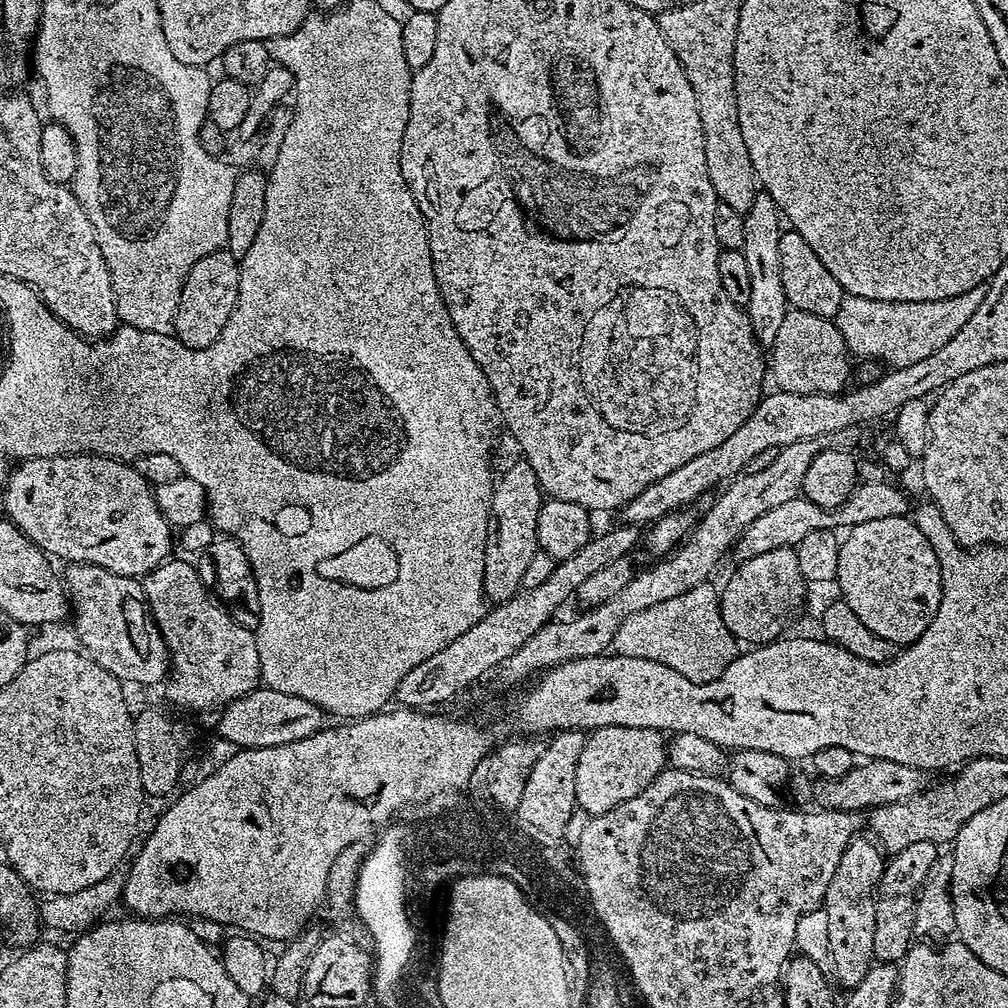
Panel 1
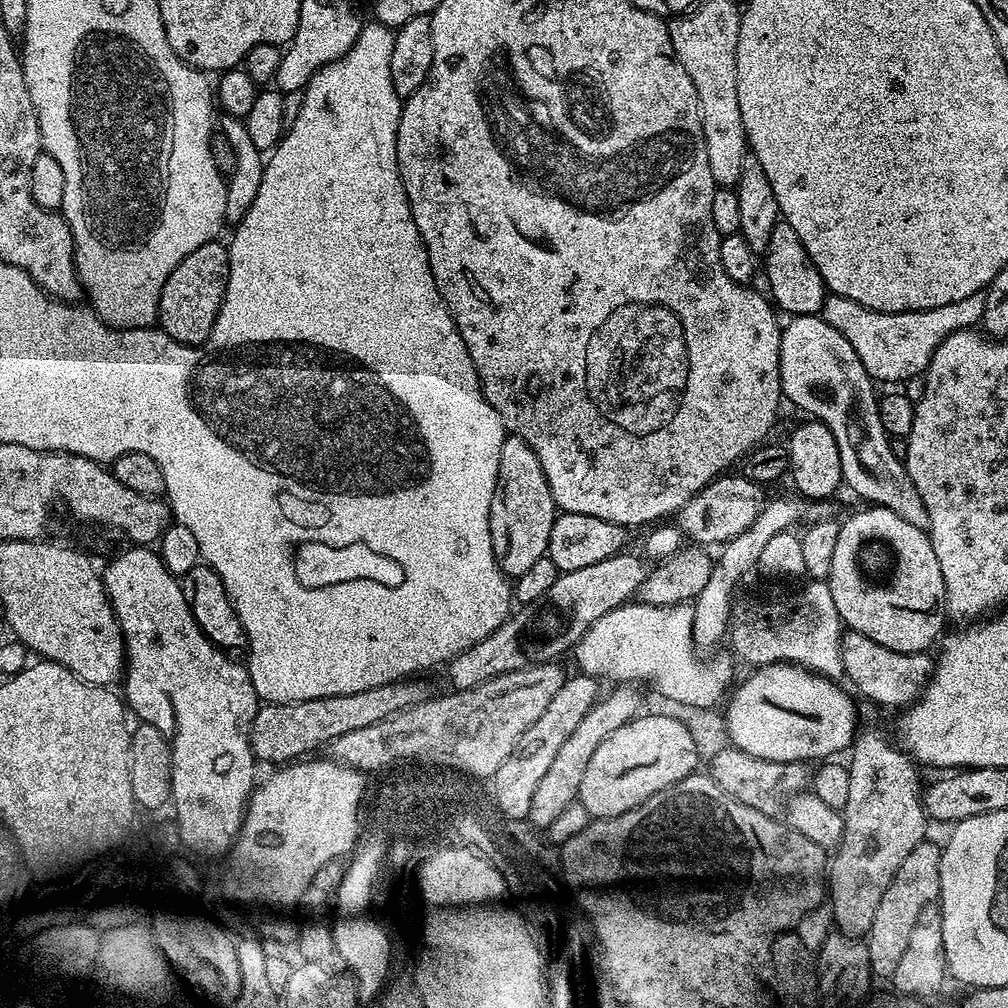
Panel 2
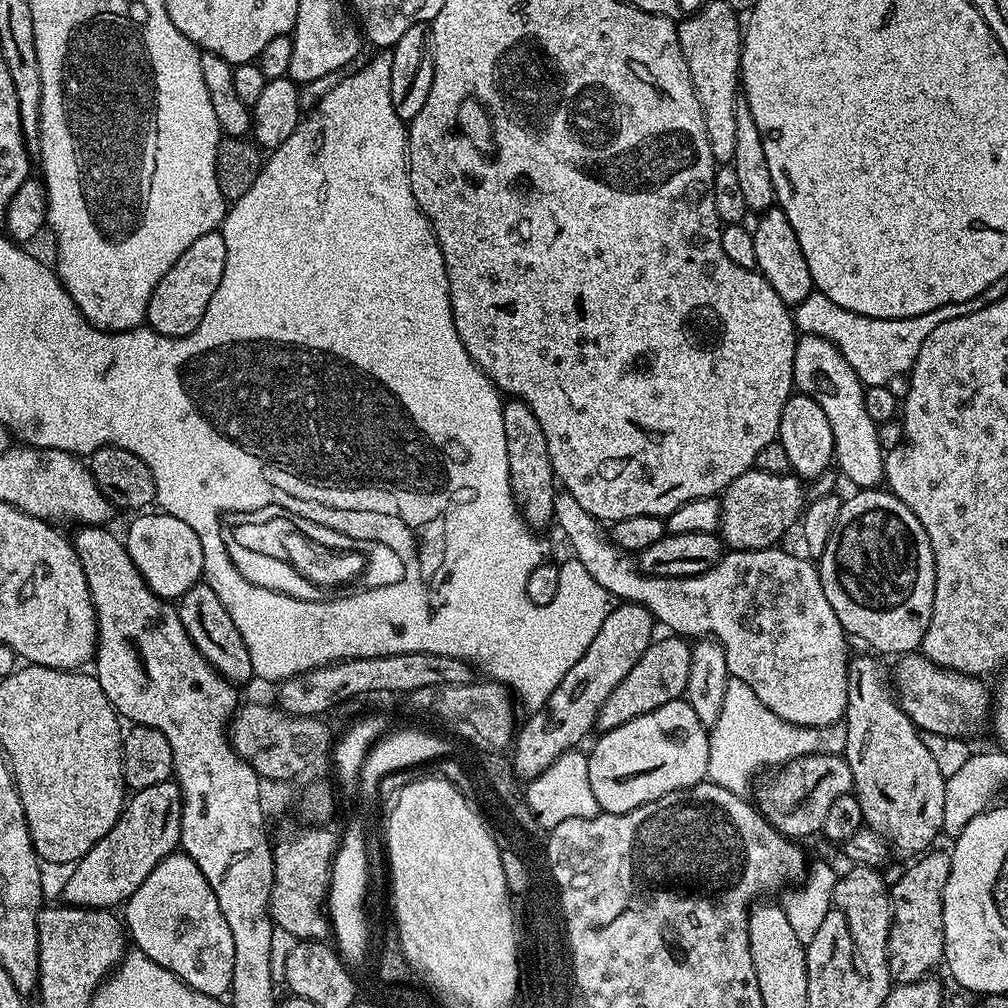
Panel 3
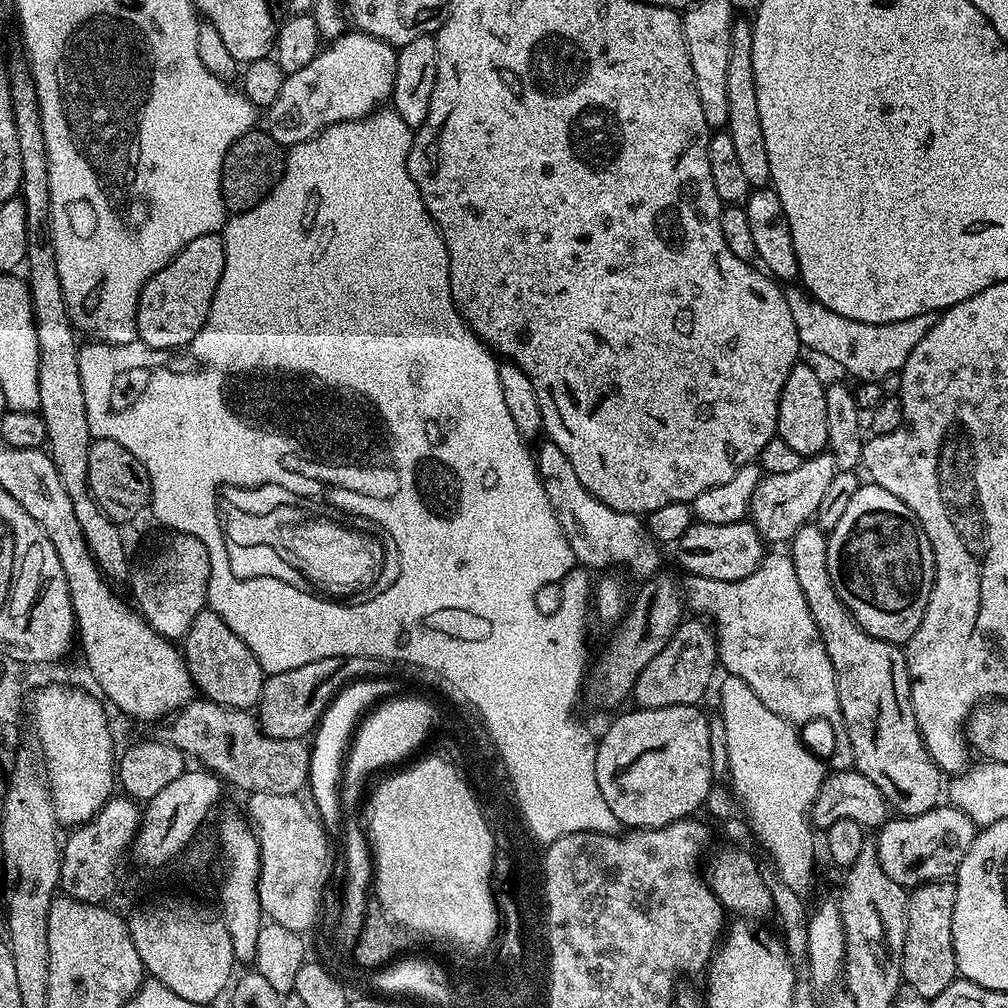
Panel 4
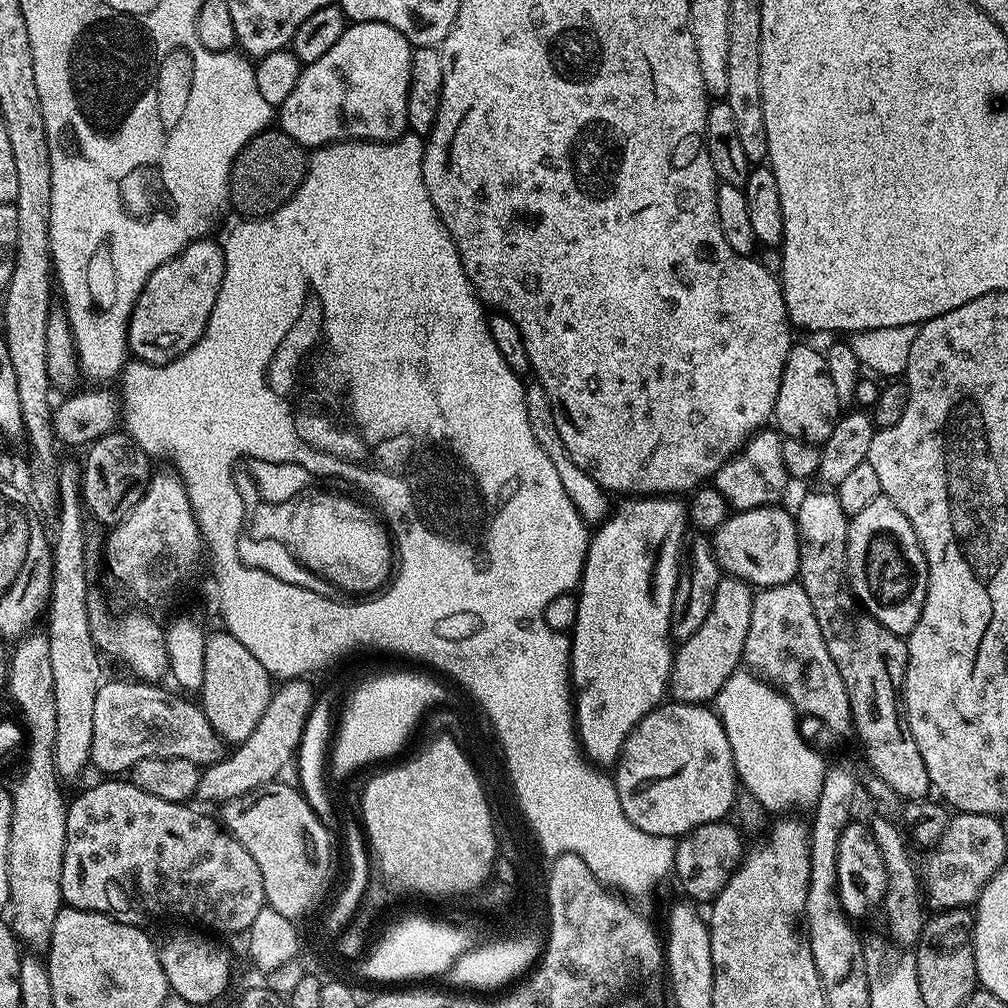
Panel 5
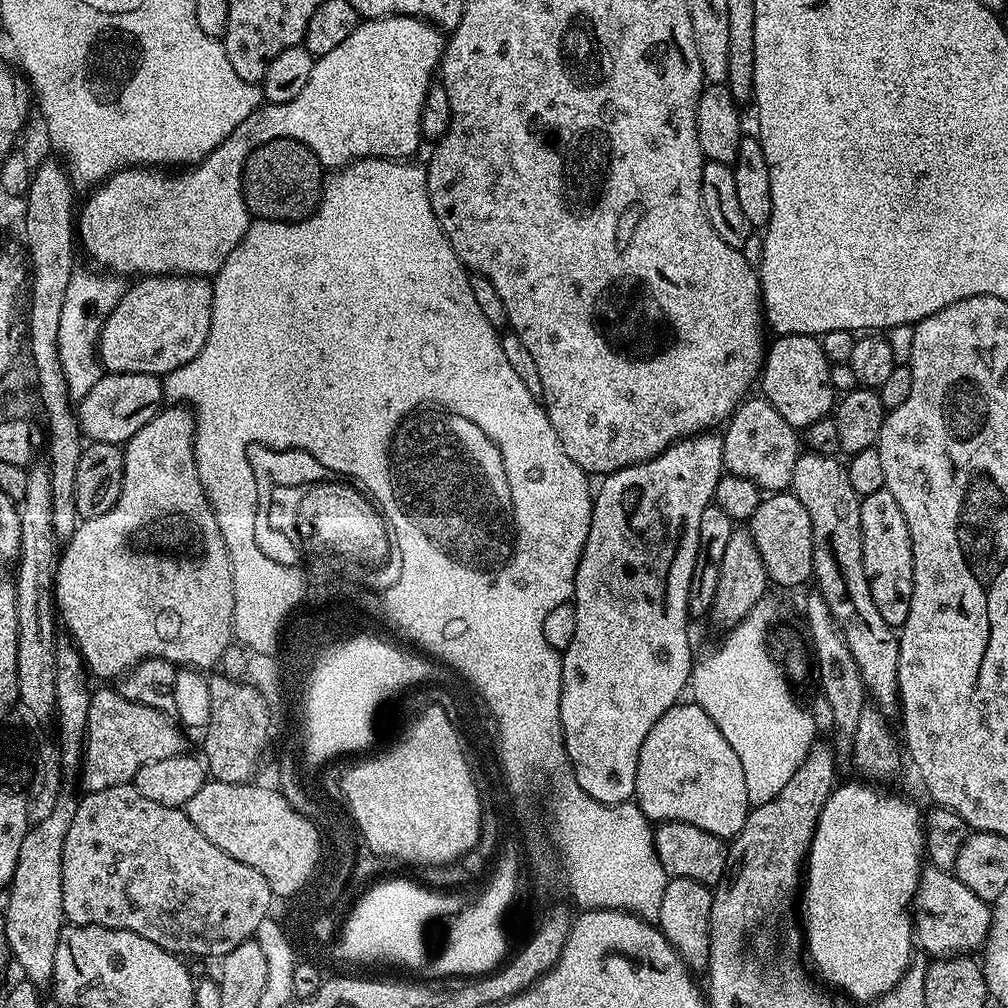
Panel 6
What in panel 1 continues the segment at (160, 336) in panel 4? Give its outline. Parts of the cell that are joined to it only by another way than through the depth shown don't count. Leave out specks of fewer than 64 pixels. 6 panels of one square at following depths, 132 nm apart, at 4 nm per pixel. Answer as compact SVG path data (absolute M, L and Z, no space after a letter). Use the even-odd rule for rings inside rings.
M221 250L214 254L206 254L206 258L198 258L190 274L186 274L178 298L178 310L174 314L172 327L176 339L194 350L214 346L238 302L239 281L240 261L234 258L234 254Z

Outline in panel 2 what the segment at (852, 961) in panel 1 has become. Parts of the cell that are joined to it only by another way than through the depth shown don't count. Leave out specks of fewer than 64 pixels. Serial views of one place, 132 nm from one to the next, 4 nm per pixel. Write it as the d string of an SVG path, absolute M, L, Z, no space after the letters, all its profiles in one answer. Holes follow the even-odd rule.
M861 731L850 749L850 755L852 760L847 761L850 774L850 799L842 810L844 838L834 849L833 856L836 857L833 860L831 857L826 884L830 889L832 919L835 927L843 935L860 938L871 933L878 902L882 902L882 894L886 894L886 886L894 882L894 874L898 874L898 866L902 866L910 850L914 850L914 846L921 844L929 835L930 817L922 799L919 772L921 769L917 761L909 756L899 743L891 744L880 732Z

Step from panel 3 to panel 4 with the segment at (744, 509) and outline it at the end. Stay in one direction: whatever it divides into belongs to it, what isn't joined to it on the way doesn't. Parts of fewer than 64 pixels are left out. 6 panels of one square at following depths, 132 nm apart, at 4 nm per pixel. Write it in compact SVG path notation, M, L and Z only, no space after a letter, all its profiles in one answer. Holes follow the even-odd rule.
M830 454L810 456L803 461L800 472L792 468L789 472L776 472L773 476L765 475L754 490L748 507L750 523L760 531L761 540L772 546L791 541L801 525L809 523L818 510L818 502L826 494L826 486L836 477L835 460Z

